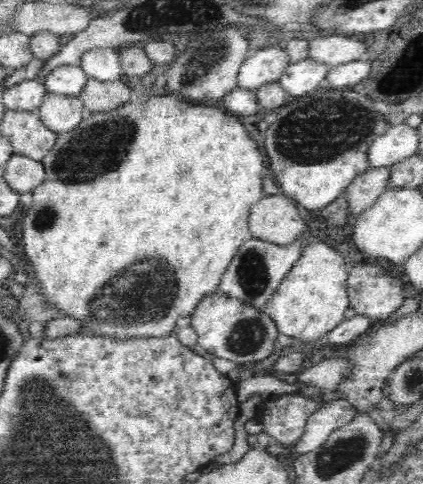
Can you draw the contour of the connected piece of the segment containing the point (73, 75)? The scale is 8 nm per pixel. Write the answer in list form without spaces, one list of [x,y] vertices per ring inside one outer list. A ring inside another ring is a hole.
[[[66,65],[53,70],[47,76],[44,86],[51,93],[79,97],[88,80],[80,66]]]

